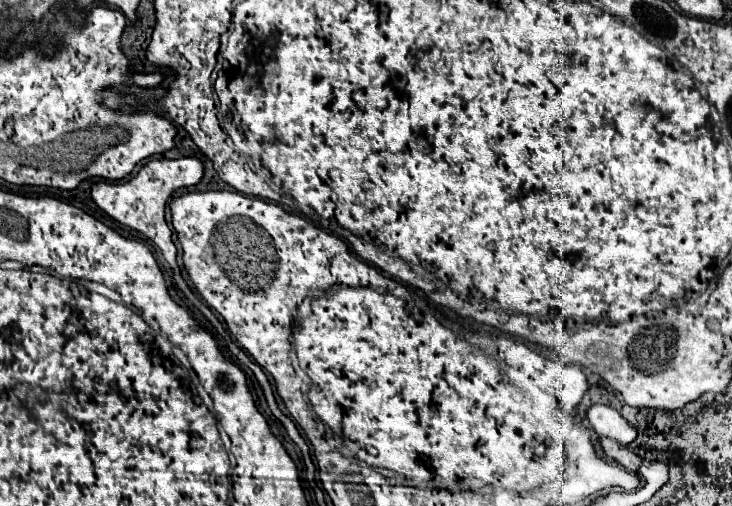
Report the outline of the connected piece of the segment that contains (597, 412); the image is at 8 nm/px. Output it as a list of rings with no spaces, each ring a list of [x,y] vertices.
[[[594,404],[588,410],[588,420],[598,436],[610,436],[620,440],[622,444],[630,444],[636,438],[636,430],[628,424],[618,410],[606,404]]]

